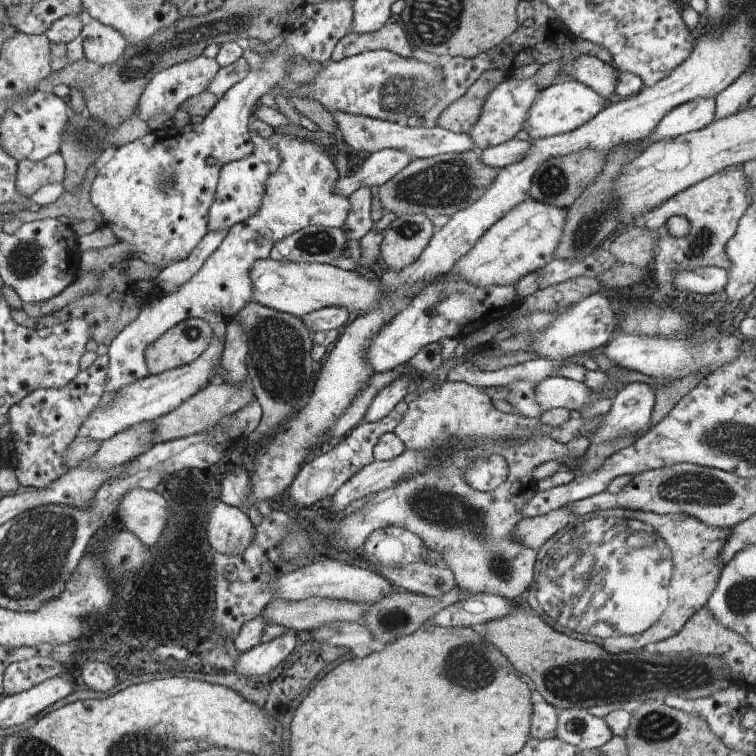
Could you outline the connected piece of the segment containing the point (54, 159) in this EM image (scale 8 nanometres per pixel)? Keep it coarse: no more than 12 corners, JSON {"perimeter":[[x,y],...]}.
{"perimeter":[[59,152],[44,161],[22,159],[18,192],[30,197],[46,184],[63,184]]}

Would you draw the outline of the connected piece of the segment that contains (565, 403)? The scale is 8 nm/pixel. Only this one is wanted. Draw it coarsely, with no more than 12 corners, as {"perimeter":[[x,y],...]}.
{"perimeter":[[558,376],[536,386],[543,411],[577,412],[589,402],[585,382]]}

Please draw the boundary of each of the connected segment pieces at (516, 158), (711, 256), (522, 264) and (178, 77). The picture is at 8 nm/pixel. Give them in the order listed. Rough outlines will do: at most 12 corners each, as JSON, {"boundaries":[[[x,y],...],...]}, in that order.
{"boundaries":[[[510,139],[481,150],[486,166],[496,169],[522,162],[532,139]],[[742,167],[689,186],[634,218],[657,233],[655,279],[670,298],[682,270],[730,270],[726,244],[752,202]],[[529,196],[448,273],[517,284],[553,260],[567,208]],[[200,54],[161,70],[138,101],[140,117],[176,114],[221,66]]]}

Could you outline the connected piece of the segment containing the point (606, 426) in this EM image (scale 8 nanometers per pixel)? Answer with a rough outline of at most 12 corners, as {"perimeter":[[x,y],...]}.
{"perimeter":[[654,382],[621,387],[589,438],[604,444],[646,433],[656,402]]}

